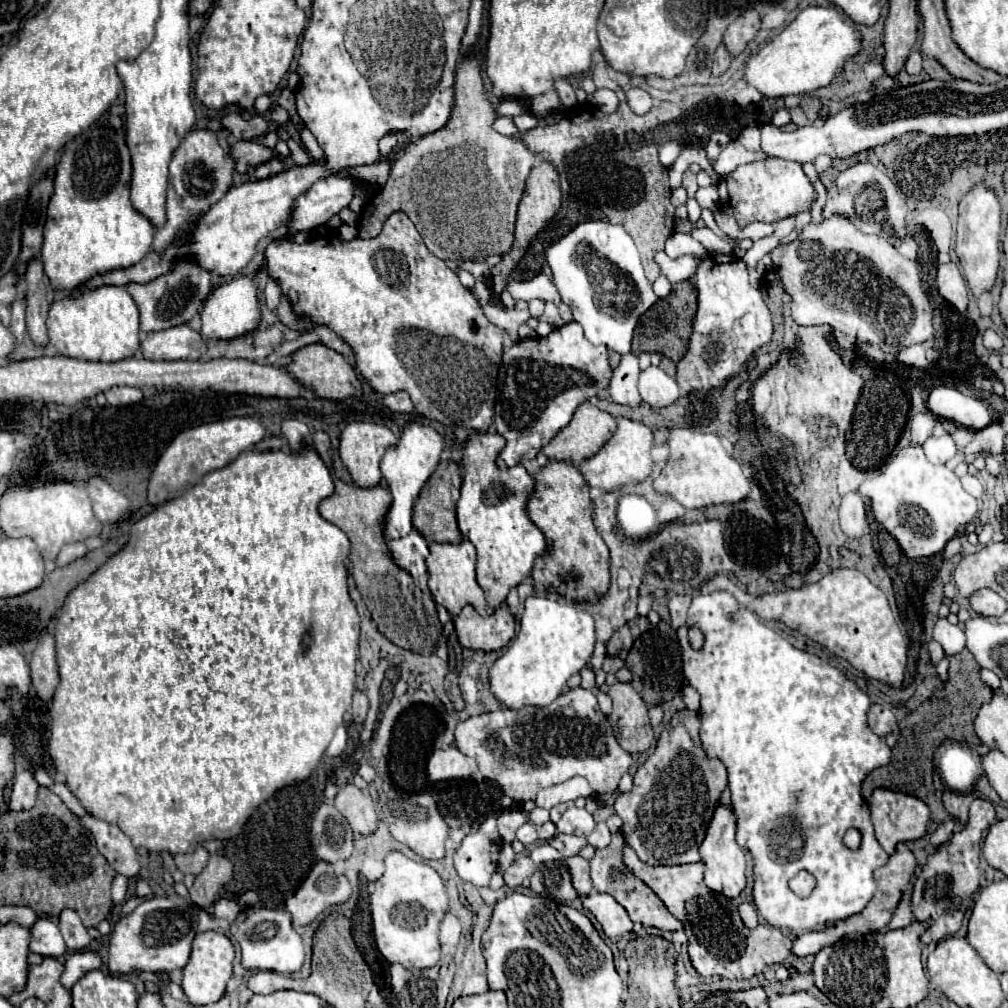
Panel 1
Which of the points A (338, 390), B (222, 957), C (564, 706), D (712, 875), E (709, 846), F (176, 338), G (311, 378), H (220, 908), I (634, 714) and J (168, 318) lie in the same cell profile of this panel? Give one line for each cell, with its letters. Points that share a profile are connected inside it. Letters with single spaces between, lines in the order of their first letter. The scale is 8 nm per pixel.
A G
B
C
D E
F
H
I
J

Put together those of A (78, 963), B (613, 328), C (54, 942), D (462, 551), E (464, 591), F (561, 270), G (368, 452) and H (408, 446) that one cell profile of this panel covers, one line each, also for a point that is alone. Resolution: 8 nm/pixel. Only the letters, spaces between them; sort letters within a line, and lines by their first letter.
A
B F
C
D E
G
H

